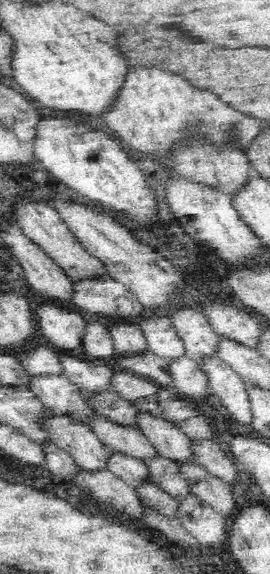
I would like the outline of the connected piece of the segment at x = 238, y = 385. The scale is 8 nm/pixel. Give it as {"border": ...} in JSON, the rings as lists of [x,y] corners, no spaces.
{"border":[[[219,357],[201,366],[210,381],[210,393],[220,398],[218,407],[240,424],[253,424],[250,392],[244,379]]]}

